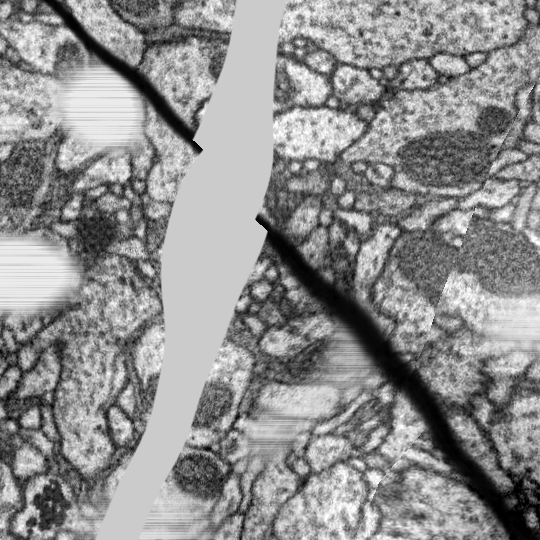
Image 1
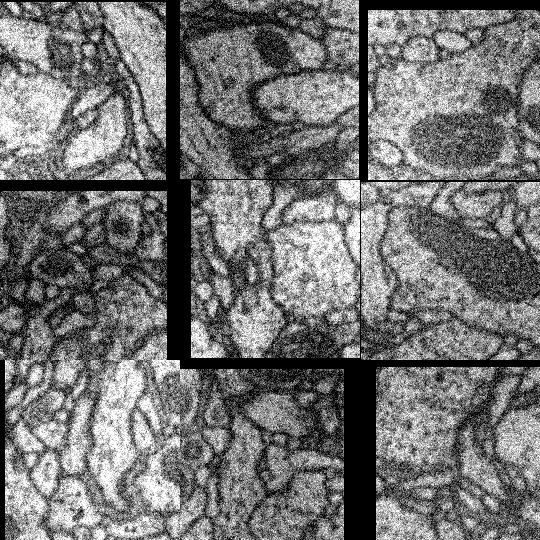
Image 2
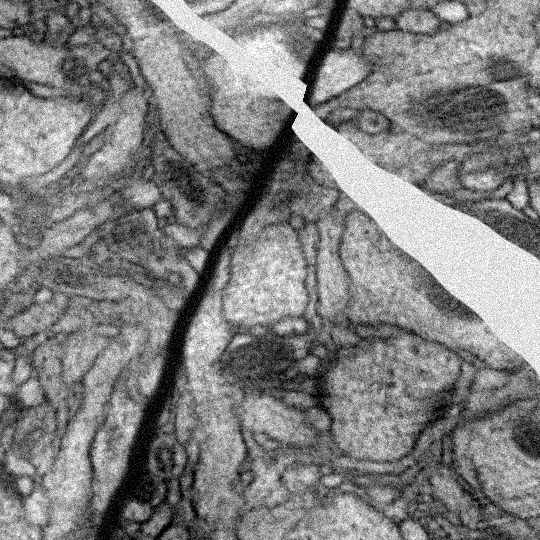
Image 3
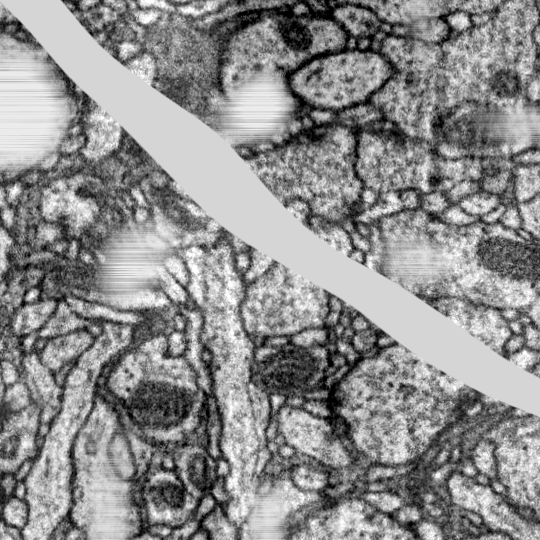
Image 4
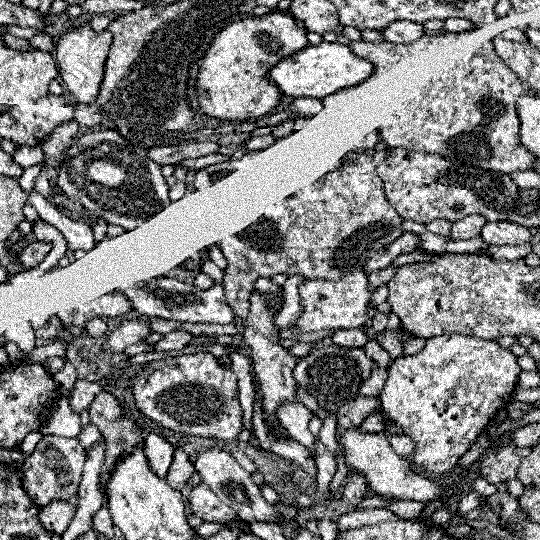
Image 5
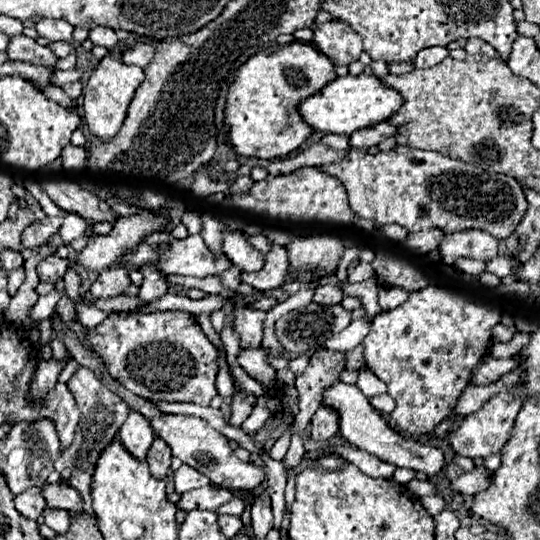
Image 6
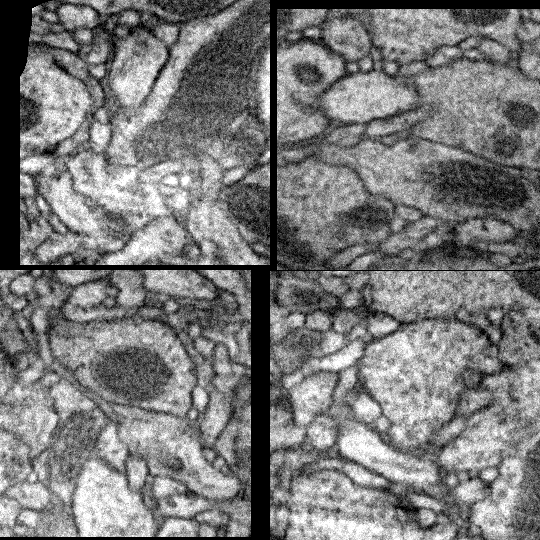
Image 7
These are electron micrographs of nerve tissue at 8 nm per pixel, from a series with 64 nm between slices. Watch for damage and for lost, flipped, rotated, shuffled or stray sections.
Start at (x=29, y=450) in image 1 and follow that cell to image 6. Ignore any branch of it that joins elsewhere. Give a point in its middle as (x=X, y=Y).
(x=31, y=505)

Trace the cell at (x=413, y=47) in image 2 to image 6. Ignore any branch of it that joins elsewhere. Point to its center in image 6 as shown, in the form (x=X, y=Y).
(x=431, y=58)

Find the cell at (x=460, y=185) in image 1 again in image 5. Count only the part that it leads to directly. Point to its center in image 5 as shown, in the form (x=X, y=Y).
(x=463, y=102)

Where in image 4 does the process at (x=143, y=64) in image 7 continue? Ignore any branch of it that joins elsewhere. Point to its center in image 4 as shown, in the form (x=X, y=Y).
(x=104, y=123)

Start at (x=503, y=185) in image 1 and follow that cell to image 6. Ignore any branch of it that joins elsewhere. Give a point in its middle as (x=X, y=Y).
(x=478, y=244)

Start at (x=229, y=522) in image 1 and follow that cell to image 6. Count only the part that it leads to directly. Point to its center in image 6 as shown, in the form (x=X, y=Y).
(x=232, y=526)

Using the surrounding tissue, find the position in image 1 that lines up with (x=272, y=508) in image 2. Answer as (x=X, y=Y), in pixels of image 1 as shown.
(x=301, y=504)

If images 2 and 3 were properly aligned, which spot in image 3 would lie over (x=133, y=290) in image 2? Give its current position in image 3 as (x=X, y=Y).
(x=149, y=301)

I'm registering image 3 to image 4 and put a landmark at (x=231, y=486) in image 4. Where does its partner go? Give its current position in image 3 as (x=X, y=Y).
(x=202, y=483)

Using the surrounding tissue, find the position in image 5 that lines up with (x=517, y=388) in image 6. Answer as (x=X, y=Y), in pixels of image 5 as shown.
(x=534, y=426)

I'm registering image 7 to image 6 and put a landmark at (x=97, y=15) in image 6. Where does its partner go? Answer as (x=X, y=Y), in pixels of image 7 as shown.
(x=119, y=0)

